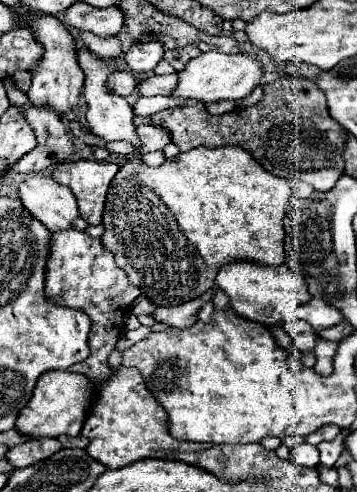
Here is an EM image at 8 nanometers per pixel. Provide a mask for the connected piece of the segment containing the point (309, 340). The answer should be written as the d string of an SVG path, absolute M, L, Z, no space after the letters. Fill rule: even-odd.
M296 319L296 321L284 323L282 327L284 327L284 331L292 337L294 345L298 347L298 351L300 351L300 353L312 353L312 351L314 351L316 335L314 335L312 327L310 327L306 321Z

